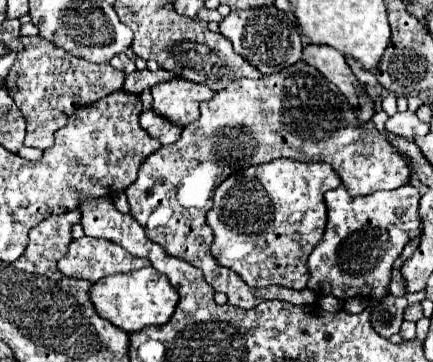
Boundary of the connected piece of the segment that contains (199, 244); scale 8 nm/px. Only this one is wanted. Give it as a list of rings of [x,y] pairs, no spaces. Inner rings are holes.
[[[299,60],[291,68],[283,68],[283,72],[263,74],[259,80],[235,80],[227,88],[219,90],[211,100],[201,104],[199,120],[187,124],[181,132],[181,138],[175,144],[161,146],[159,152],[147,156],[141,164],[141,172],[137,180],[125,188],[131,216],[145,228],[147,236],[161,244],[171,256],[183,258],[189,264],[203,270],[205,280],[217,290],[227,294],[227,302],[239,306],[243,310],[251,310],[263,300],[285,300],[291,304],[311,304],[317,300],[315,292],[291,290],[283,286],[267,286],[267,288],[249,288],[233,270],[221,268],[209,252],[213,230],[205,224],[205,214],[211,210],[211,196],[215,186],[223,182],[231,172],[243,170],[253,164],[263,164],[273,158],[291,158],[299,162],[315,162],[323,160],[333,166],[339,174],[343,186],[351,196],[367,196],[377,190],[395,190],[409,182],[409,166],[395,152],[395,148],[375,130],[373,122],[361,122],[355,110],[347,104],[347,98],[339,92],[335,84],[331,84],[319,70],[311,64]]]

